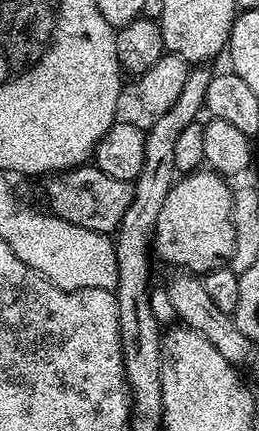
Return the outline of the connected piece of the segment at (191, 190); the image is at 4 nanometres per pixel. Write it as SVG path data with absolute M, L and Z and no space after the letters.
M193 171L181 176L166 195L158 215L154 249L177 270L203 275L231 262L234 251L233 186L220 174Z

